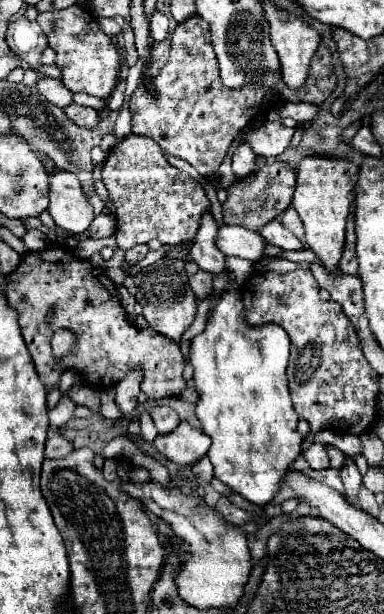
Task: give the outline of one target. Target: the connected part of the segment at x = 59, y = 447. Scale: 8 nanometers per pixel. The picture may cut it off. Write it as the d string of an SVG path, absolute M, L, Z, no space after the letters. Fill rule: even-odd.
M54 434L46 440L46 458L64 458L74 450L72 442L62 434Z

